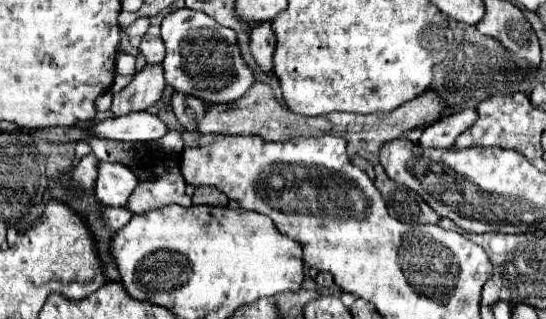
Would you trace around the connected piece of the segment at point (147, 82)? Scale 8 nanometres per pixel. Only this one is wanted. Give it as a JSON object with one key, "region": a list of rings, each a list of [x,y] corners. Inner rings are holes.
{"region":[[[145,65],[133,81],[113,95],[111,113],[113,117],[123,117],[125,113],[149,109],[163,95],[165,79],[161,65]]]}

